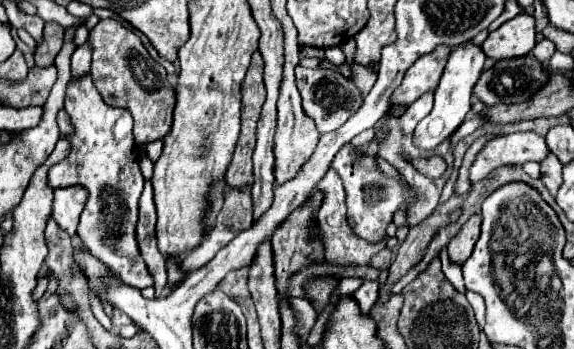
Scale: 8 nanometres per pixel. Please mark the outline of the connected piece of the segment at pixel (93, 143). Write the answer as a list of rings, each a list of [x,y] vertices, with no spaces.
[[[89,73],[87,77],[79,77],[79,81],[69,81],[67,93],[65,93],[65,111],[69,113],[71,123],[75,127],[75,133],[67,137],[71,141],[71,155],[63,159],[59,165],[49,169],[49,185],[54,189],[71,187],[71,185],[85,187],[89,191],[89,201],[85,205],[85,211],[81,213],[81,223],[77,229],[81,243],[89,249],[93,257],[103,261],[115,275],[119,275],[119,279],[125,285],[131,285],[135,289],[151,287],[153,285],[151,275],[139,255],[137,241],[135,241],[135,223],[137,223],[137,213],[139,213],[137,201],[143,191],[143,175],[139,169],[139,153],[137,153],[137,145],[133,139],[133,119],[125,109],[107,107],[101,101],[99,91],[95,89]]]

